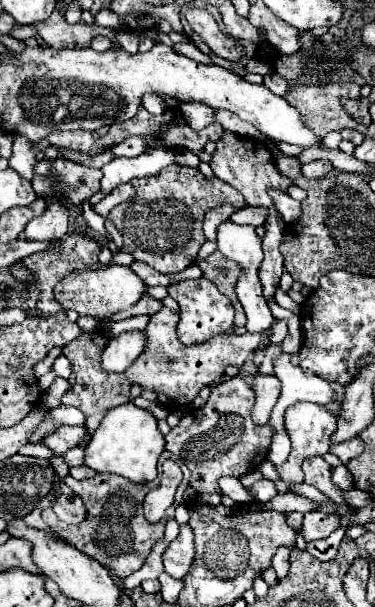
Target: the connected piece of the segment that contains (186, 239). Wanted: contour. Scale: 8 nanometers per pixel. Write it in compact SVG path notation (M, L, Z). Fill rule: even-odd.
M179 164L169 166L167 174L133 180L133 186L137 188L137 196L131 198L133 202L123 202L115 206L109 218L123 234L125 242L121 250L131 252L135 260L145 262L163 274L181 272L195 262L199 248L205 244L203 220L207 210L219 204L231 204L237 210L245 208L243 196L235 188L227 186L217 178L215 182L207 184L205 176L199 170ZM169 224L177 224L177 226L169 226Z

